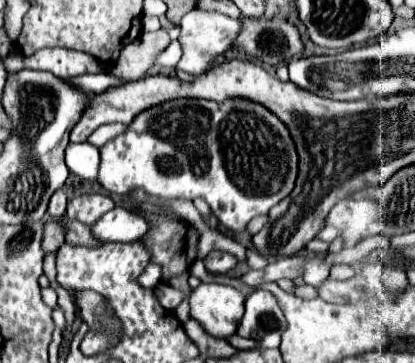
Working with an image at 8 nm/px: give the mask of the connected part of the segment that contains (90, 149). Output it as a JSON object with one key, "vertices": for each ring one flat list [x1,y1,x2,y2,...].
{"vertices":[[69,143,65,149,65,163,71,173,85,181,95,181,99,171,99,149,91,143]]}

